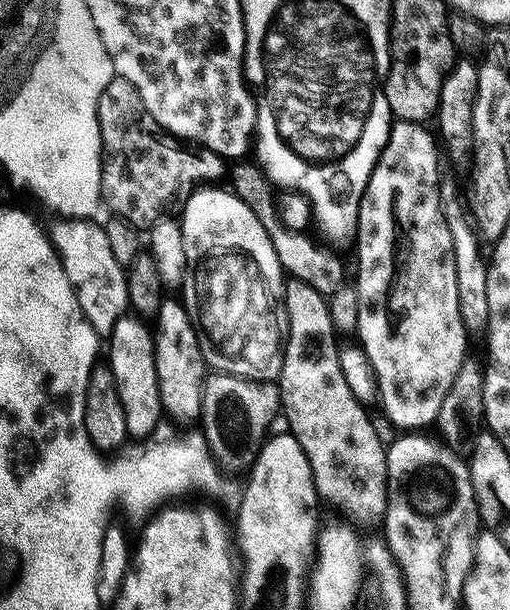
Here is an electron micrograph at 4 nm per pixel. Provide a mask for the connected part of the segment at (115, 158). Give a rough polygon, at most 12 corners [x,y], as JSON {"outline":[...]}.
{"outline":[[137,92],[99,95],[103,205],[145,231],[220,182],[224,158],[133,122]]}

